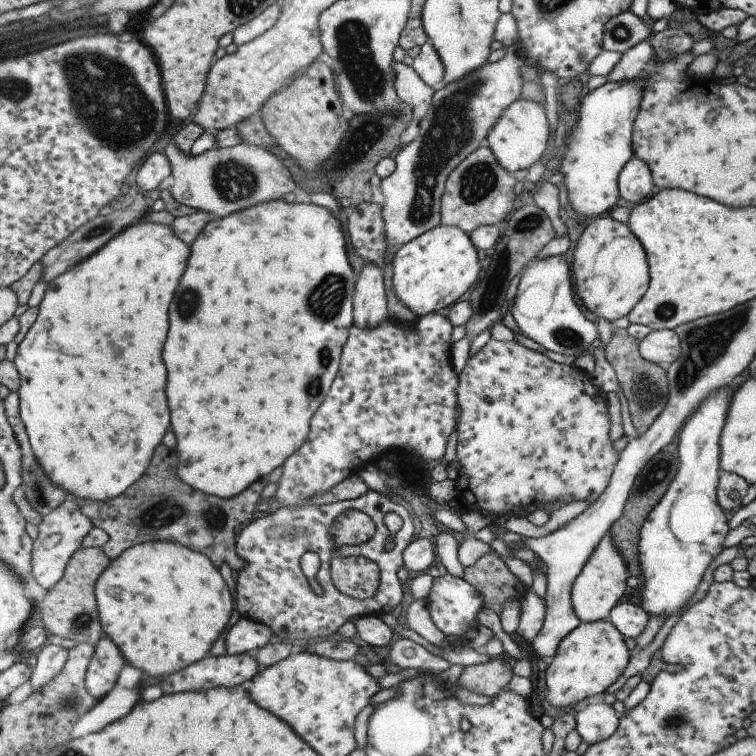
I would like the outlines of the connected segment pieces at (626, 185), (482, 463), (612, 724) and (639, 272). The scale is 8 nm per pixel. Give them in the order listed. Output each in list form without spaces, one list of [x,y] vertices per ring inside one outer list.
[[[634,158],[623,168],[619,178],[620,196],[634,204],[643,203],[655,190],[654,173],[650,165],[641,158]]]
[[[490,339],[476,354],[468,358],[464,369],[460,373],[460,380],[458,404],[461,411],[458,424],[457,462],[461,474],[457,478],[457,484],[461,496],[467,500],[467,503],[473,504],[475,510],[487,510],[494,517],[507,516],[507,514],[513,517],[512,512],[517,512],[521,508],[527,508],[527,506],[534,504],[536,510],[543,510],[551,516],[553,512],[569,506],[569,502],[589,500],[589,504],[592,505],[610,487],[615,466],[617,466],[622,452],[617,452],[613,448],[614,441],[609,438],[609,432],[611,432],[609,410],[605,408],[605,398],[601,396],[601,392],[593,386],[589,372],[584,372],[581,368],[572,364],[569,366],[567,364],[557,364],[549,356],[545,356],[543,352],[526,348],[517,340],[504,342]]]
[[[607,702],[589,704],[577,712],[577,732],[589,746],[611,738],[619,727],[621,716]]]
[[[611,214],[597,217],[588,223],[576,244],[572,264],[576,292],[583,301],[584,306],[592,313],[610,322],[631,315],[635,306],[639,304],[639,300],[642,300],[643,296],[647,295],[647,290],[650,288],[650,262],[646,249],[643,248],[639,238],[631,232],[628,224],[623,224]]]

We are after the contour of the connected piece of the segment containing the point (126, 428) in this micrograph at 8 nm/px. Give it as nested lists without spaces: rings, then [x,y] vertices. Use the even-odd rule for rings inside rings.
[[[139,222],[123,231],[119,236],[110,240],[101,251],[96,252],[89,259],[75,265],[71,270],[58,276],[48,283],[47,290],[39,304],[40,313],[26,339],[18,345],[14,358],[17,370],[21,375],[21,384],[18,388],[20,394],[20,412],[26,424],[30,443],[34,448],[35,456],[42,464],[43,470],[50,479],[68,493],[73,494],[79,501],[91,499],[92,501],[107,502],[119,498],[129,488],[138,483],[150,468],[153,454],[163,442],[163,436],[171,428],[171,410],[165,394],[167,386],[167,366],[163,362],[163,346],[167,342],[169,332],[169,312],[171,300],[177,292],[177,286],[185,274],[187,262],[190,262],[192,248],[188,245],[170,225],[155,224],[153,222]]]

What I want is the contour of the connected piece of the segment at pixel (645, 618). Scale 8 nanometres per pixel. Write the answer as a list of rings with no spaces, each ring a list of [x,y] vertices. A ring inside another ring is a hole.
[[[619,604],[610,616],[610,622],[615,624],[627,638],[639,638],[650,625],[650,616],[642,606],[635,604]]]

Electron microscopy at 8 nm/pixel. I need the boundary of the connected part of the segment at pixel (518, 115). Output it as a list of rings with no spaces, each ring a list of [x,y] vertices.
[[[529,99],[515,101],[510,107],[503,109],[497,124],[485,137],[485,144],[493,149],[499,162],[509,172],[531,168],[545,154],[549,144],[549,118],[545,108],[539,102]]]

